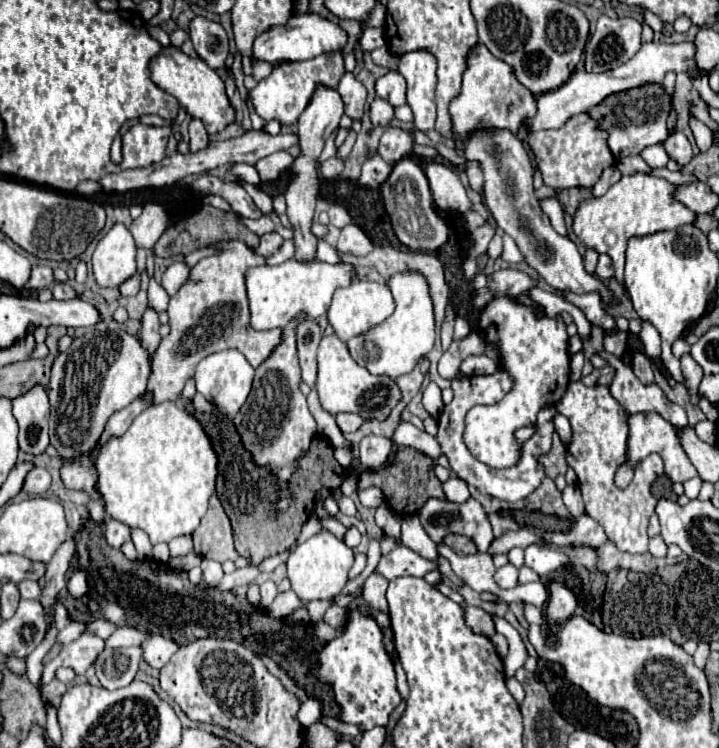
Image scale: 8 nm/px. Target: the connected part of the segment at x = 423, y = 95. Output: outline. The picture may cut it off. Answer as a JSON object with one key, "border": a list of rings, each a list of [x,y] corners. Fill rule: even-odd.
{"border":[[[417,50],[399,56],[397,68],[407,80],[407,104],[413,110],[413,124],[419,130],[435,126],[435,84],[437,60],[429,52]]]}

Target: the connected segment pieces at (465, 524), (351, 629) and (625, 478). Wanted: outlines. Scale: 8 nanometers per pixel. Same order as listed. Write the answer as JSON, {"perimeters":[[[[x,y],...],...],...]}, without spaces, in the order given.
{"perimeters":[[[[431,498],[419,510],[419,520],[435,544],[441,544],[447,534],[461,534],[471,538],[479,552],[487,552],[493,532],[487,520],[487,514],[475,498],[469,498],[461,504],[451,500]]],[[[351,610],[347,614],[345,632],[323,646],[319,664],[311,672],[319,682],[333,688],[335,700],[339,704],[337,718],[345,724],[355,724],[361,732],[367,732],[375,726],[385,726],[389,714],[401,702],[395,686],[393,660],[383,646],[383,632],[373,616],[363,614],[361,610]]],[[[647,412],[647,414],[633,414],[629,416],[629,442],[627,442],[627,464],[619,466],[615,482],[619,488],[627,488],[627,484],[631,482],[633,476],[633,466],[643,460],[649,454],[659,454],[663,458],[665,464],[665,474],[671,482],[687,482],[691,478],[697,476],[695,466],[689,462],[687,454],[683,452],[681,444],[679,444],[679,432],[673,424],[669,424],[665,418],[661,418],[657,412]]]]}

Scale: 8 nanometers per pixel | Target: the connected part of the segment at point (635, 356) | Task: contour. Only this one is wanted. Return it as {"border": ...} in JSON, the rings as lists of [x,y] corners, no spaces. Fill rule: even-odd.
{"border":[[[637,350],[631,352],[631,368],[643,384],[653,384],[653,380],[655,380],[653,366],[651,366],[651,360],[643,352],[637,352]]]}

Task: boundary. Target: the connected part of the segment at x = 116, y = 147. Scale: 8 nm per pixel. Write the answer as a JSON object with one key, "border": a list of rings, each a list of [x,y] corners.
{"border":[[[132,119],[127,121],[120,129],[117,136],[115,136],[115,140],[111,145],[111,162],[113,164],[119,164],[122,160],[122,137],[125,135],[125,132],[129,130],[132,126],[137,124],[137,119]]]}

